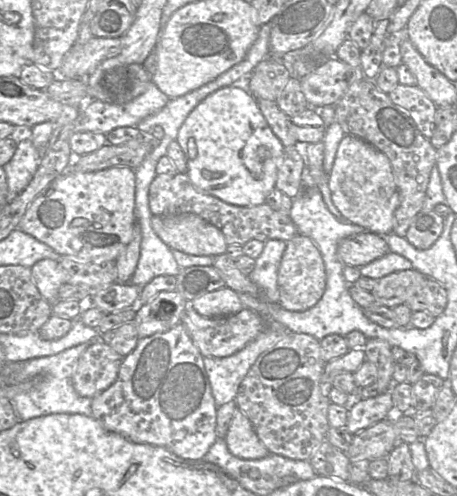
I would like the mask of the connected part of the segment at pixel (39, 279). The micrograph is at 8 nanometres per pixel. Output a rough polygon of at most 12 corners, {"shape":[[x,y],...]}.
{"shape":[[53,259],[31,267],[41,295],[51,305],[68,273]]}

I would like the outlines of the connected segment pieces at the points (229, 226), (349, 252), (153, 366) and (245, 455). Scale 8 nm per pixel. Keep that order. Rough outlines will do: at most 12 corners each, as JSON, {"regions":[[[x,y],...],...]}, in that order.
{"regions":[[[187,173],[157,174],[157,216],[195,214],[227,245],[288,241],[289,214],[267,203],[228,204],[198,190]],[[365,231],[343,239],[344,265],[362,267],[389,252],[381,235]],[[182,323],[140,338],[92,417],[201,460],[217,408]],[[235,409],[224,439],[230,453],[256,460],[270,454],[252,423]]]}

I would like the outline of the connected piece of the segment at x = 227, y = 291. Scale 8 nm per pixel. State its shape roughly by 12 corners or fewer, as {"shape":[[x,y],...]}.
{"shape":[[228,287],[208,292],[190,305],[204,317],[244,309]]}

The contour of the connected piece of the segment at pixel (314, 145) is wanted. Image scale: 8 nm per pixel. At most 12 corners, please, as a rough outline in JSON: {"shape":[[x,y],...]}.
{"shape":[[307,144],[303,150],[308,168],[328,210],[342,223],[350,223],[334,205],[329,175],[323,169],[324,144]]}

